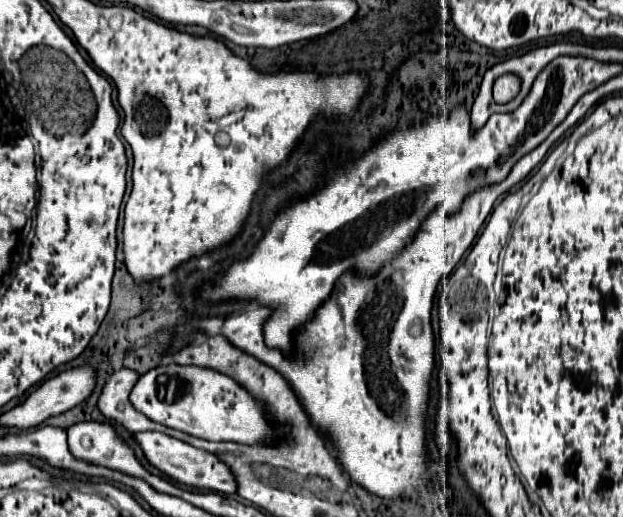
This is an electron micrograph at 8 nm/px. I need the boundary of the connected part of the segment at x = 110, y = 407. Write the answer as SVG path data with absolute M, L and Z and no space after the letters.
M120 368L120 370L112 372L98 398L100 414L108 422L122 426L124 430L134 432L134 434L144 432L144 430L156 430L156 432L164 432L164 434L176 438L176 430L168 430L166 426L154 424L152 420L148 420L142 414L136 414L136 410L132 410L132 404L128 402L128 390L132 388L132 382L136 382L136 378L138 378L138 374L128 368Z

